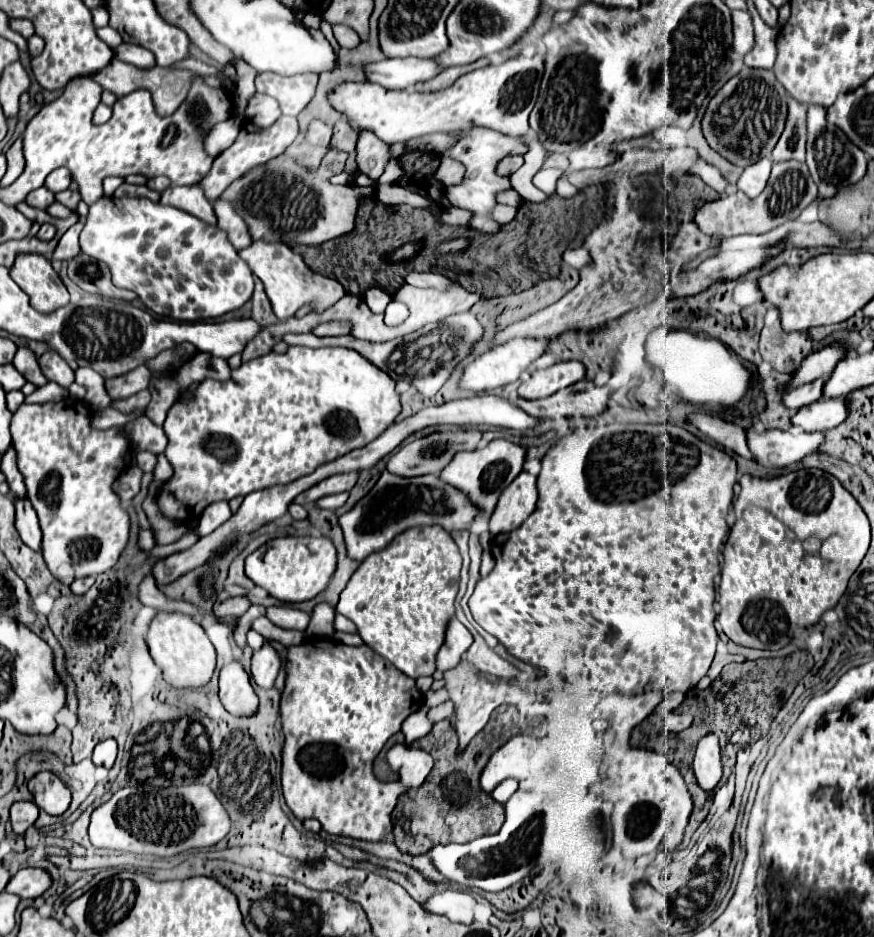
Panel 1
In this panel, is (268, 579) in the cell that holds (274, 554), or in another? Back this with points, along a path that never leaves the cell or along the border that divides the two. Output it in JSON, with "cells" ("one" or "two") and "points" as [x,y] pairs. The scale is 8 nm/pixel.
{"cells":"one","points":[[278,566]]}

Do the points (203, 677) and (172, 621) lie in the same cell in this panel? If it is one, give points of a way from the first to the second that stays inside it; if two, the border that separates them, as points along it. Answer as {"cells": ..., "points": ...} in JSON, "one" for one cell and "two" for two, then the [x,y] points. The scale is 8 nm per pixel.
{"cells":"one","points":[[180,651]]}

